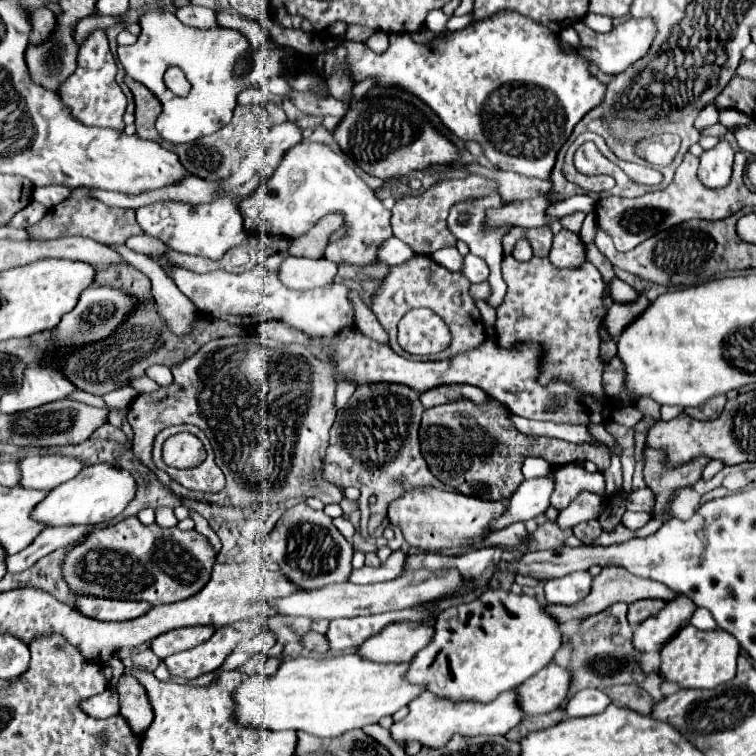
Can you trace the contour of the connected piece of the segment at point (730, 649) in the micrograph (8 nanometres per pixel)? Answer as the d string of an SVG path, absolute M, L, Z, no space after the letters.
M688 624L662 648L660 654L662 654L660 672L666 676L666 680L678 682L684 688L716 688L718 684L724 684L736 676L740 644L722 628L702 632Z

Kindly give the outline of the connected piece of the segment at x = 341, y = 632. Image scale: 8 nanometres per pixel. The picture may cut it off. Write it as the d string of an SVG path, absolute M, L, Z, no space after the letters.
M418 606L418 608L400 610L400 612L386 612L386 614L362 616L362 618L350 618L350 620L332 620L328 630L330 648L336 652L358 648L364 640L378 634L382 628L386 628L392 622L402 622L402 620L420 622L428 618L434 618L430 612L430 606Z

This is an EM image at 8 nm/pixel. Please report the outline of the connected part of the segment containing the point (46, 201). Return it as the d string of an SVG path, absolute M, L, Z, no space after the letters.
M46 186L46 188L36 188L32 198L38 200L40 204L44 204L46 208L54 208L56 204L60 204L62 200L66 200L74 190L66 188L66 186Z

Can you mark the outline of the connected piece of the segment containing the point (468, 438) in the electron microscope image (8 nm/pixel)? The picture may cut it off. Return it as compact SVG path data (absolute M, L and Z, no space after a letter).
M462 398L424 410L420 442L422 454L438 480L452 486L460 494L492 502L508 500L508 496L512 496L512 492L522 484L522 464L528 456L544 458L550 466L566 466L590 460L600 470L606 470L610 464L610 456L604 446L590 448L590 444L570 444L558 438L526 436L518 432L510 420L510 410L494 398L490 398L486 404L476 404Z

